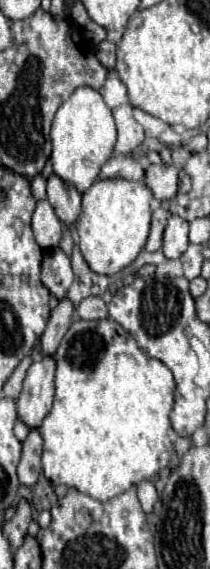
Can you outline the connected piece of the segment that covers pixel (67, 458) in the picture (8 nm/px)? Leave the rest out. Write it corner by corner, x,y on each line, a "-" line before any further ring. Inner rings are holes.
102,319
102,321
74,321
72,327
68,329
66,337
62,339
62,345
56,351
56,395
54,395
54,403
50,413
44,417
40,433
44,439
44,453
42,453
42,467
44,467
44,475
52,481
52,485
68,485
74,487
98,501
108,501
124,491
128,491
130,487
138,485
140,481
148,481
152,479
160,469
164,469
170,463
172,457
172,441
168,437
168,429
170,429
170,421
168,415
172,411
172,403
174,403
174,379
170,369
154,359
148,357
148,353
134,341
134,337
130,333
126,333
116,321
112,319

